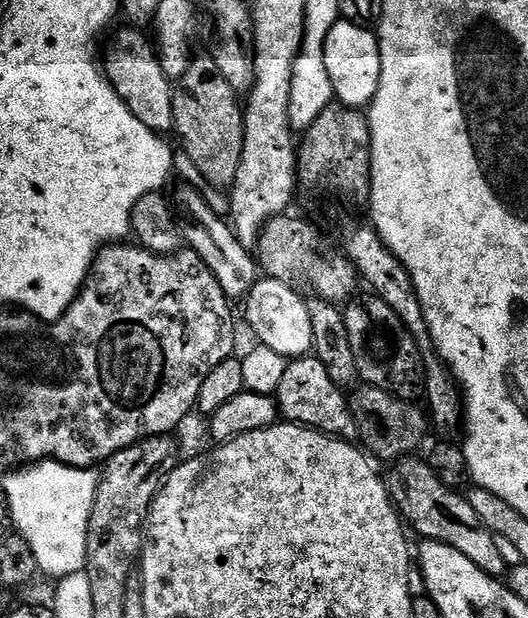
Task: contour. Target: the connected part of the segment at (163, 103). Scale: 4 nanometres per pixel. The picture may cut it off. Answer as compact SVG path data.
M129 28L128 32L117 35L114 43L110 47L110 51L104 61L102 61L102 72L109 83L114 87L119 97L129 104L129 109L140 122L152 132L158 132L162 135L171 132L174 129L173 88L169 76L163 71L163 67L159 61L159 56L155 46L148 42L148 36L143 30Z

